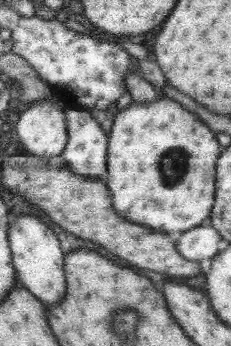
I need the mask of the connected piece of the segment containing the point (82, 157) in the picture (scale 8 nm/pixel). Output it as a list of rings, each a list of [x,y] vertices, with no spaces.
[[[66,107],[65,120],[68,142],[61,152],[61,157],[68,163],[68,169],[85,177],[105,177],[107,174],[108,134],[94,118],[94,112]]]

